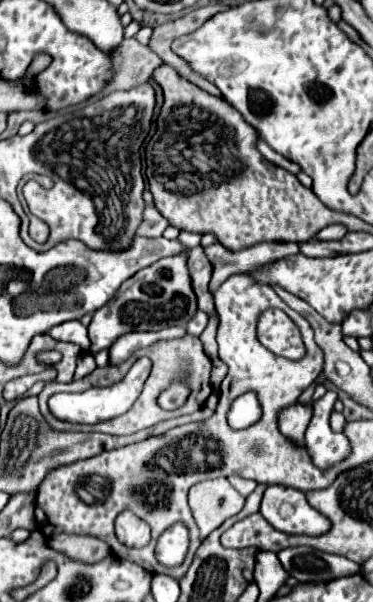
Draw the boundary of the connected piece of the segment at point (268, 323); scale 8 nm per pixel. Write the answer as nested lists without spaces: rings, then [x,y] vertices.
[[[268,308],[262,312],[256,332],[260,344],[276,356],[302,358],[306,352],[298,326],[282,310]]]

